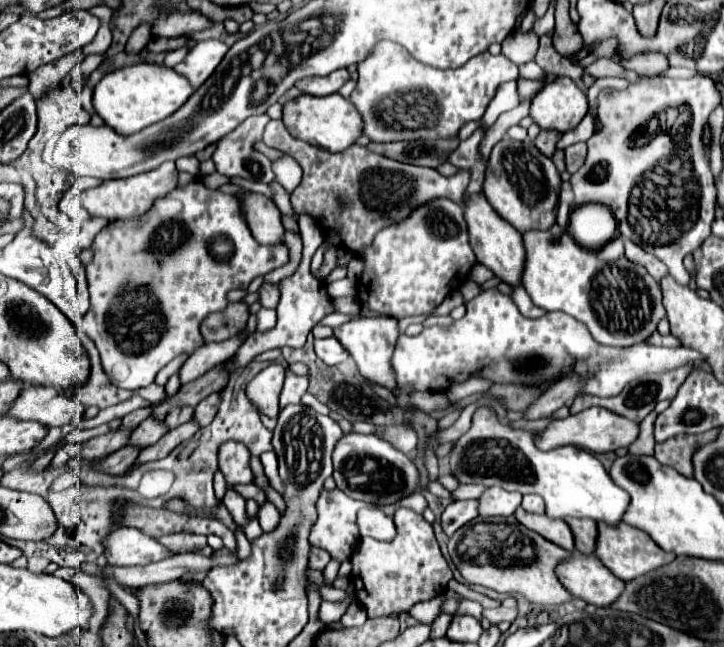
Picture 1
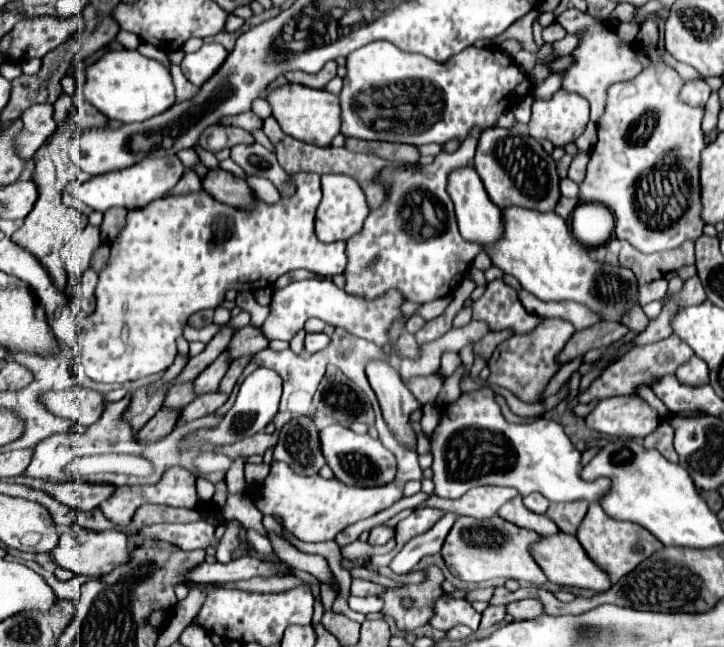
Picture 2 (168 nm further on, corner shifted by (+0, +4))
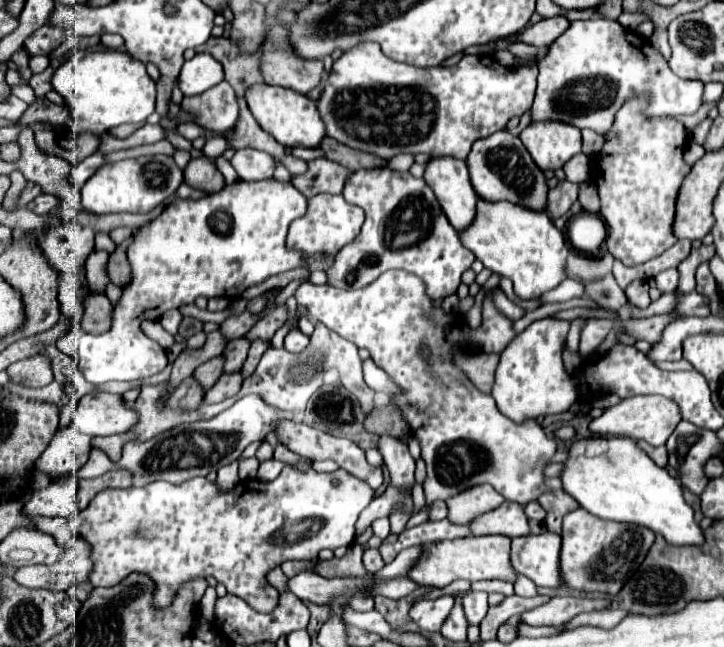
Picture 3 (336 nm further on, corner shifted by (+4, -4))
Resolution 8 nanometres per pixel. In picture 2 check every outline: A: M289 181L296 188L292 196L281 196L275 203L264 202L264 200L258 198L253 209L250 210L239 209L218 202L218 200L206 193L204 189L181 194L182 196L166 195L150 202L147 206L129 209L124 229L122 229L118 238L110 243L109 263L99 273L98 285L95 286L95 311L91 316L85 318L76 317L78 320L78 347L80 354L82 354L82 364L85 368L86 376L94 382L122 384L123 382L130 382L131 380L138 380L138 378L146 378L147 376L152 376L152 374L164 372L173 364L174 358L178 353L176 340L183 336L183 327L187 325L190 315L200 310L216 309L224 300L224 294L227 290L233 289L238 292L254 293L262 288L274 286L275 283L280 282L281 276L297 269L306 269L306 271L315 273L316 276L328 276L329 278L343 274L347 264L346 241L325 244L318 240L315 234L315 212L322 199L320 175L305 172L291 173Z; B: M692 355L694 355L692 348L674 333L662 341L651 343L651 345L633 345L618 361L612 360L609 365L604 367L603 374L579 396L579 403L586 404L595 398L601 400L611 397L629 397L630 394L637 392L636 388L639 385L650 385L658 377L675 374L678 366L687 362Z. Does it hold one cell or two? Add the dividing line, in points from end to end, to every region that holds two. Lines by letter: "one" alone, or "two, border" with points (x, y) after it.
A: one
B: one

